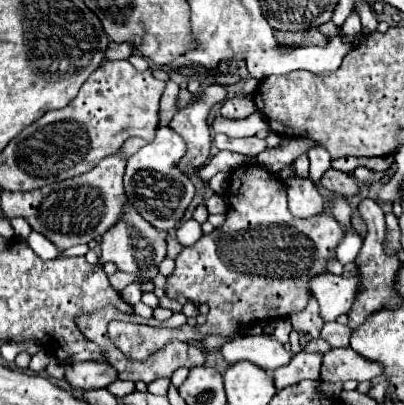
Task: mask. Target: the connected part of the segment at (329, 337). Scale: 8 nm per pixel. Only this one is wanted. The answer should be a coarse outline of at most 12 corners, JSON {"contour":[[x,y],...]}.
{"contour":[[325,323],[321,337],[331,347],[349,347],[351,329],[339,323]]}

